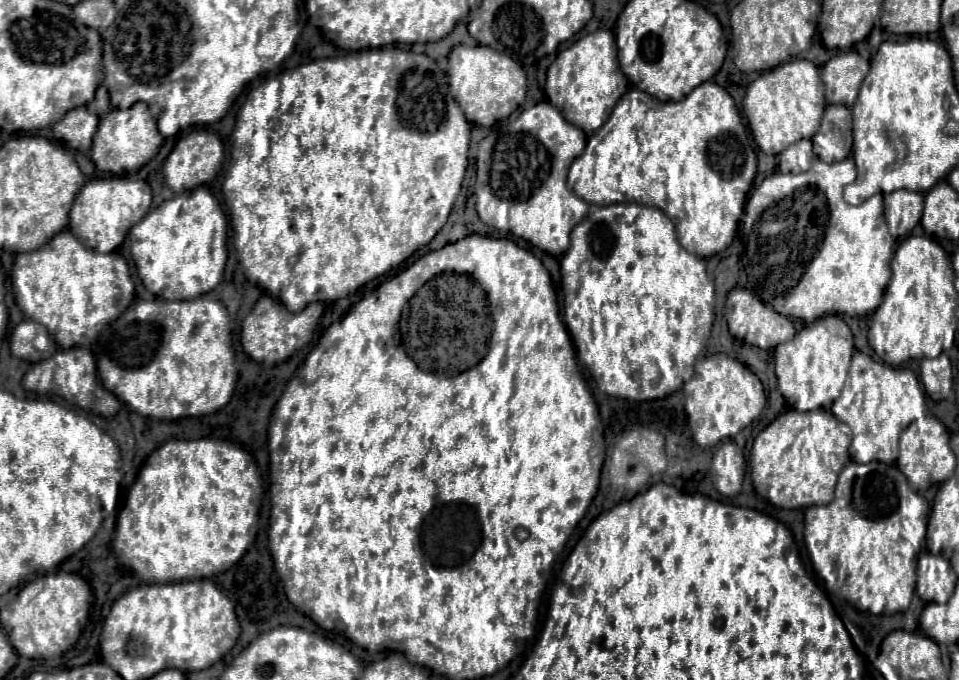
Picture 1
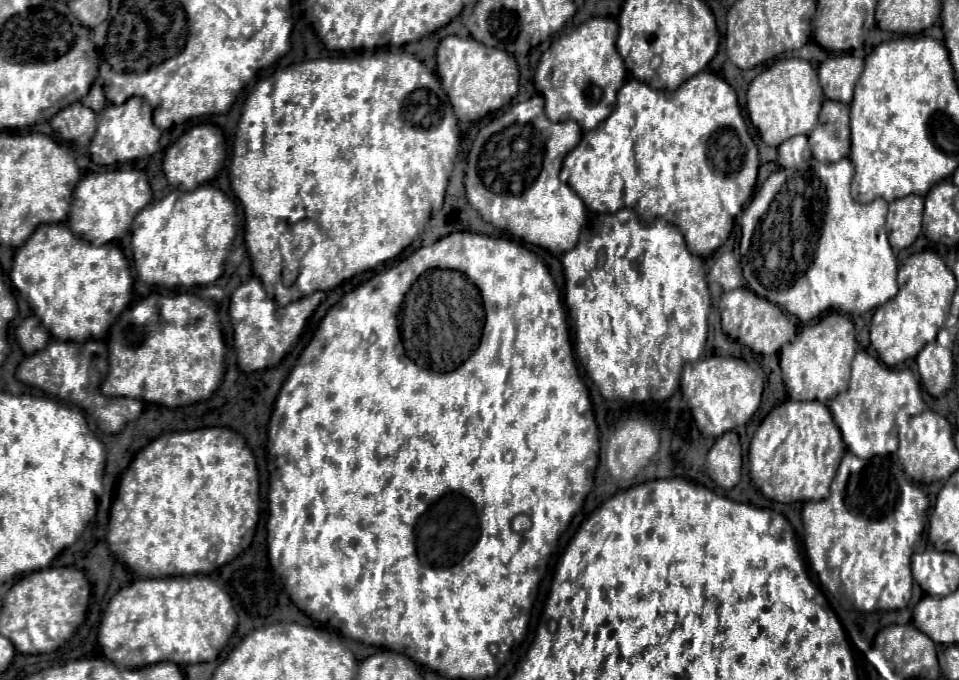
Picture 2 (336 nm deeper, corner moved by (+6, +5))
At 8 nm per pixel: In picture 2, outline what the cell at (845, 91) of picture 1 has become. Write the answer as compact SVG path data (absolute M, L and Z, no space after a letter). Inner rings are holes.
M838 55L826 59L818 69L824 95L832 101L848 105L852 101L852 93L862 69L864 61L852 55Z

